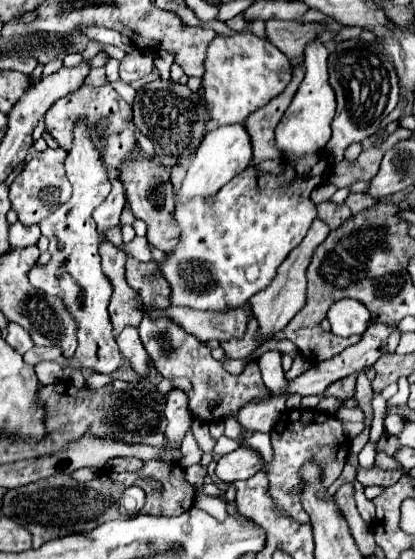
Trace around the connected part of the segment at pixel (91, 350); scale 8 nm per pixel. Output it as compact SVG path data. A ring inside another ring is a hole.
M78 123L74 129L74 145L66 157L66 175L72 183L72 197L56 213L40 223L42 235L50 239L52 259L48 265L34 267L30 271L30 283L46 295L58 295L64 299L68 313L78 323L78 349L74 361L82 369L92 369L96 373L112 373L122 361L118 343L112 337L112 323L108 317L108 301L112 295L112 285L100 269L100 235L92 219L92 211L108 197L110 181L106 177L106 165L102 163L100 151L94 147L88 127Z

